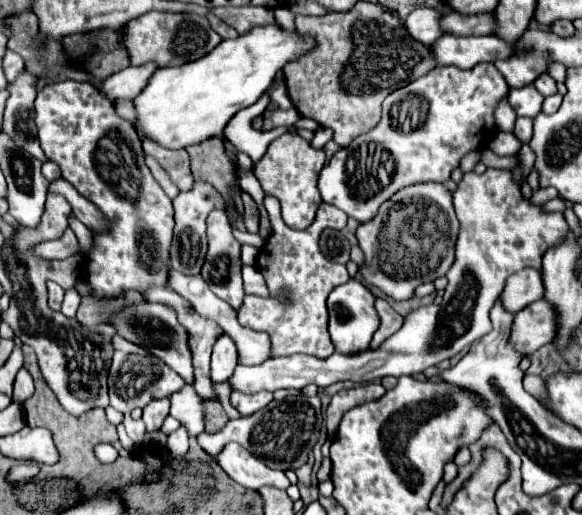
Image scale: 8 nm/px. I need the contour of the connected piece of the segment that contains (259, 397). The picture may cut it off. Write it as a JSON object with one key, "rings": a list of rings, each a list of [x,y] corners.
{"rings":[[[260,391],[260,393],[254,393],[254,395],[232,393],[232,397],[230,397],[232,407],[236,407],[238,413],[244,415],[244,417],[256,413],[262,407],[266,407],[270,401],[272,401],[272,393],[268,393],[268,391]]]}

